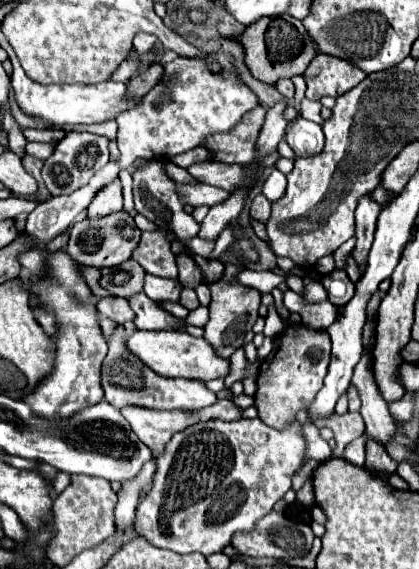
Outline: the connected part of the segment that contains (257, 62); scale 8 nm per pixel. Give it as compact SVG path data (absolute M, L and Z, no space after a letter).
M261 18L259 22L247 26L241 34L233 36L233 40L237 40L243 50L245 50L245 64L249 68L249 72L263 84L275 86L277 80L281 78L293 78L305 72L307 64L319 54L319 48L315 44L315 50L305 50L305 62L285 62L285 64L277 64L269 60L269 52L267 52L267 44L265 44L265 30L269 26L269 18Z

